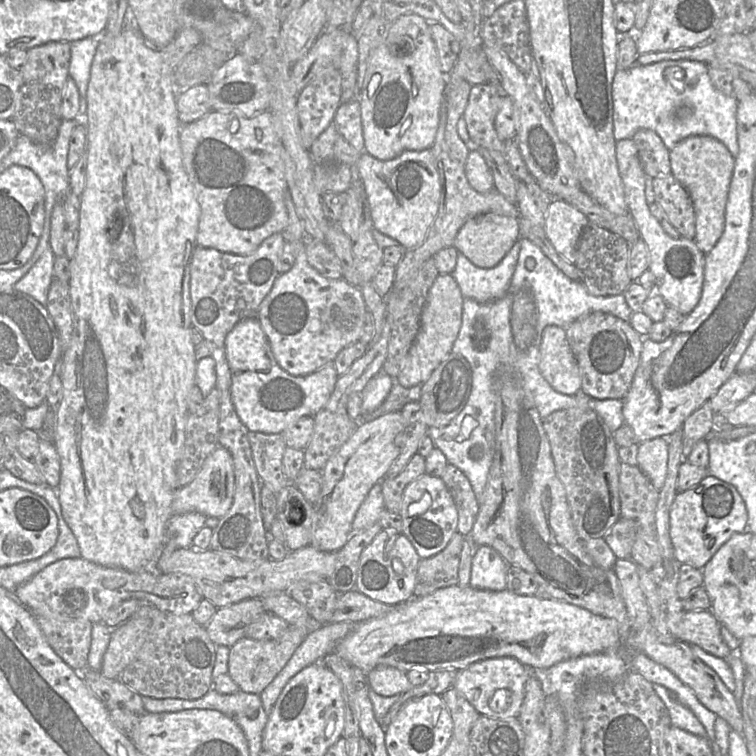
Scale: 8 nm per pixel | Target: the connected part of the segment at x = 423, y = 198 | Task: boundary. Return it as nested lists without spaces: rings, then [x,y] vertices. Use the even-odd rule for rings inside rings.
[[[340,135],[334,144],[334,159],[337,163],[349,165],[357,171],[369,203],[375,229],[397,240],[404,250],[415,249],[424,242],[438,214],[442,196],[440,173],[431,148],[421,151],[404,151],[394,159],[379,160],[366,152],[358,152]]]

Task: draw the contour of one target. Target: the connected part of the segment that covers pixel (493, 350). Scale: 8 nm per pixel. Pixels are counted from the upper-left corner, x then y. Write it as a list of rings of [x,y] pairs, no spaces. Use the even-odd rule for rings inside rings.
[[[521,238],[521,247],[514,274],[505,295],[489,303],[480,303],[473,299],[464,298],[462,322],[459,333],[454,341],[451,353],[463,356],[472,369],[472,389],[465,407],[445,427],[428,427],[427,435],[434,446],[445,455],[448,463],[459,468],[469,479],[477,500],[479,501],[485,490],[492,462],[495,456],[496,427],[495,406],[496,395],[494,383],[503,369],[512,370],[519,378],[522,388],[530,392],[542,419],[552,412],[577,407],[578,395],[565,395],[555,391],[545,380],[539,365],[540,345],[542,333],[546,326],[557,325],[566,328],[576,319],[591,312],[604,312],[612,314],[629,322],[633,311],[628,306],[624,293],[612,296],[593,296],[580,280],[572,280],[559,270],[555,264],[542,252],[542,250],[527,238]],[[471,416],[478,423],[468,438],[457,441],[465,417]]]

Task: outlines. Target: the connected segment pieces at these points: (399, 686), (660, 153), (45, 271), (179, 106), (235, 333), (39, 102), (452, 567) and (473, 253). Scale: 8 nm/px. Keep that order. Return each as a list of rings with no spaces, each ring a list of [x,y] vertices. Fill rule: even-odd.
[[[387,665],[376,666],[366,678],[370,689],[384,697],[402,695],[413,688],[404,672]]]
[[[640,129],[632,139],[647,177],[655,179],[671,173],[670,151],[654,131]]]
[[[47,247],[30,270],[14,285],[13,288],[27,294],[42,305],[46,305],[48,291],[53,277],[55,255]]]
[[[200,84],[180,91],[176,97],[176,109],[182,125],[190,124],[212,110],[207,84]]]
[[[257,317],[238,322],[225,339],[231,370],[231,401],[242,423],[252,432],[282,434],[303,416],[314,417],[329,400],[339,377],[334,363],[301,376],[283,370],[276,362]]]
[[[48,42],[26,51],[26,61],[19,69],[18,101],[11,120],[19,135],[24,135],[37,144],[49,146],[57,138],[63,122],[61,103],[64,86],[69,78],[70,43]]]
[[[456,532],[441,552],[420,560],[414,589],[415,597],[424,597],[438,589],[458,584],[464,539],[464,535]]]
[[[487,213],[467,221],[453,247],[474,265],[490,269],[505,257],[519,237],[519,219]]]

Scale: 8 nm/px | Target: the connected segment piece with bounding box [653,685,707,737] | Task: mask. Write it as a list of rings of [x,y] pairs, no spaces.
[[[653,685],[654,690],[666,705],[671,725],[697,736],[706,737],[707,733],[695,714],[686,706],[679,703],[675,693],[669,691],[662,685]]]

